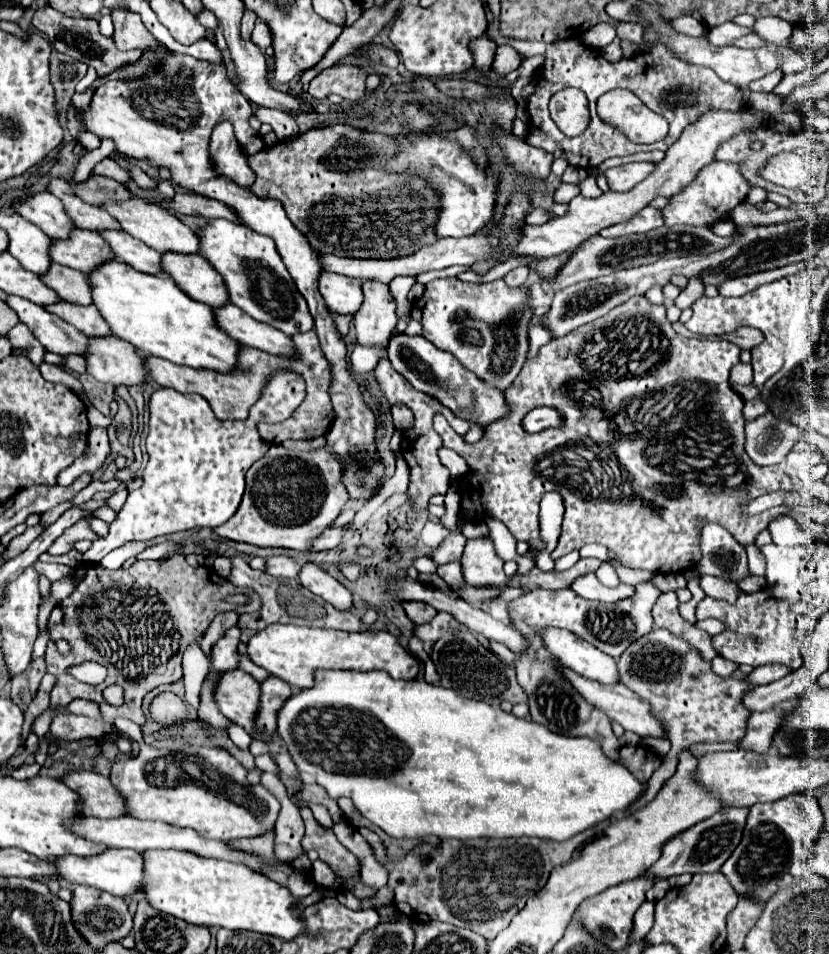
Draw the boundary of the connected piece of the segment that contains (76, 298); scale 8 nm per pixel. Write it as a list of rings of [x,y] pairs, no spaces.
[[[52,263],[52,269],[48,269],[48,273],[44,273],[44,275],[40,275],[40,279],[50,289],[54,289],[58,293],[58,297],[64,301],[78,303],[78,305],[90,305],[92,303],[88,277],[76,269]]]

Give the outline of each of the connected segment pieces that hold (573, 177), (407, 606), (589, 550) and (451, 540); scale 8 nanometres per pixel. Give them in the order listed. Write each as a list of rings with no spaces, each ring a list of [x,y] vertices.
[[[568,165],[566,167],[566,171],[564,171],[564,177],[562,177],[562,181],[566,181],[566,183],[578,183],[580,179],[584,179],[588,173],[586,173],[586,169],[578,169],[578,167],[572,167],[572,165]]]
[[[404,601],[402,603],[406,615],[416,623],[426,623],[426,621],[432,621],[432,617],[436,617],[436,609],[426,605],[426,603],[416,603],[416,601]]]
[[[598,543],[584,545],[584,547],[580,549],[580,557],[596,557],[596,559],[600,559],[600,561],[608,561],[606,547],[604,547],[604,545],[598,545]]]
[[[458,531],[450,533],[444,543],[430,555],[438,565],[444,563],[452,563],[452,561],[460,561],[460,557],[464,555],[464,545],[466,545],[466,537],[460,535]]]

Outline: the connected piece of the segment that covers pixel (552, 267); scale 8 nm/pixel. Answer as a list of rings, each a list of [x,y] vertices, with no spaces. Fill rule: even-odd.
[[[564,253],[558,257],[548,257],[548,259],[542,259],[540,263],[532,265],[532,269],[536,269],[542,277],[552,277],[568,261],[568,257],[570,257],[570,253]]]

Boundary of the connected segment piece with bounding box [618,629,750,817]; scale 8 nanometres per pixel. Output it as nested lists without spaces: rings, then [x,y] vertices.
[[[654,629],[634,641],[618,659],[618,669],[622,683],[644,697],[644,701],[652,705],[652,715],[664,721],[666,735],[672,743],[670,753],[664,757],[664,765],[650,777],[644,793],[624,811],[624,817],[630,817],[630,813],[650,803],[662,789],[664,781],[674,775],[678,765],[676,755],[680,749],[702,741],[736,741],[744,735],[750,713],[742,707],[742,695],[750,689],[750,685],[746,685],[742,679],[718,677],[710,669],[708,661],[704,661],[686,641],[674,637],[666,629]]]

